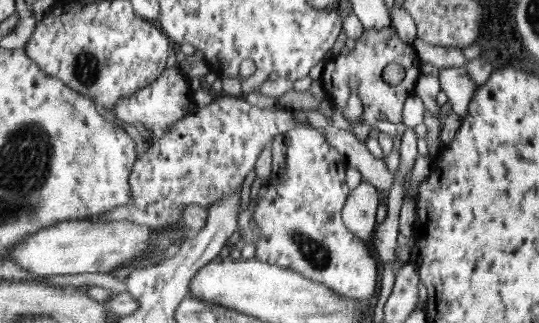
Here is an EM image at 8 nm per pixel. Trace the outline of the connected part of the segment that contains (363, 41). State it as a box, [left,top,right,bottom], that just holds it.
[319,26,423,141]

